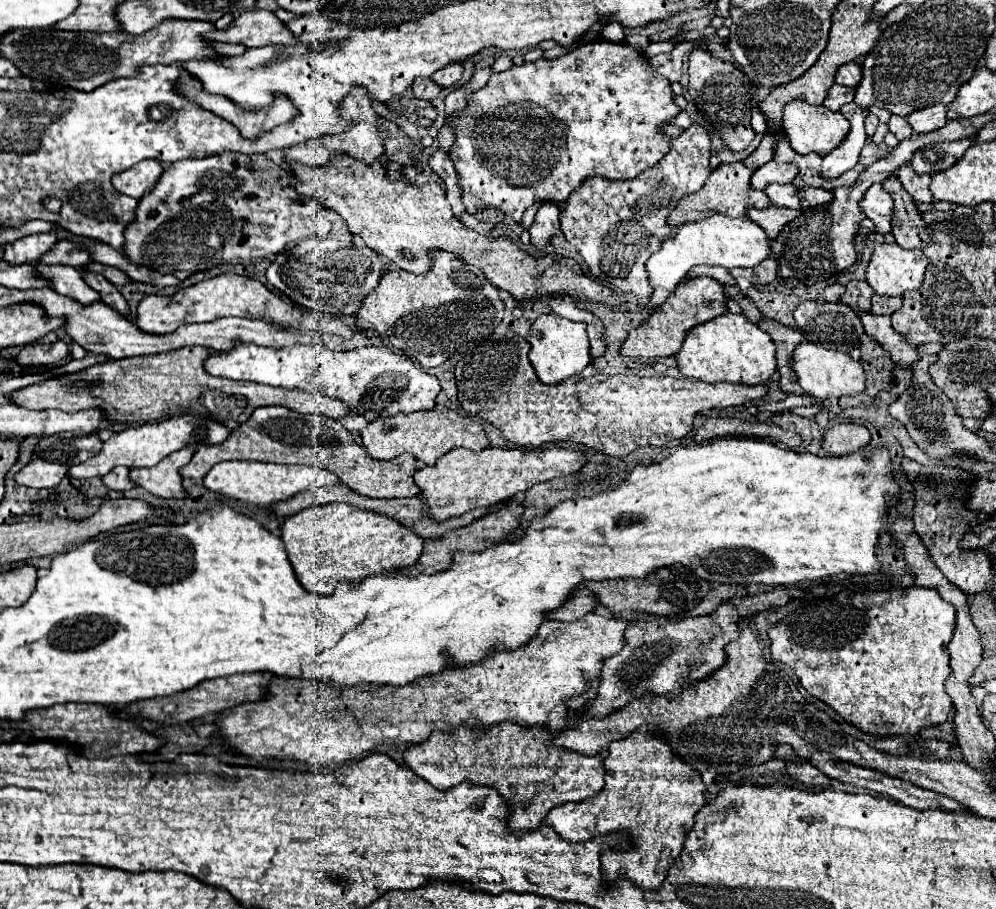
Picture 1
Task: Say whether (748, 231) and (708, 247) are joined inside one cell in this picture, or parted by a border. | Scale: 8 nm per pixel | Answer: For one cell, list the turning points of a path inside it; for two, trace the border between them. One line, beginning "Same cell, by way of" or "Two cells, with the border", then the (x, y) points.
Same cell, by way of (711, 233)

